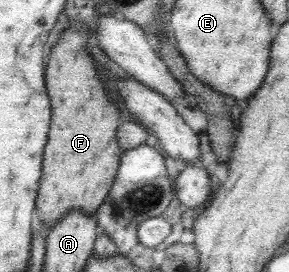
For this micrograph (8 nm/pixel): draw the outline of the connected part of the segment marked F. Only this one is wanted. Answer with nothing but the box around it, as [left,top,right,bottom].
[34,23,122,227]

